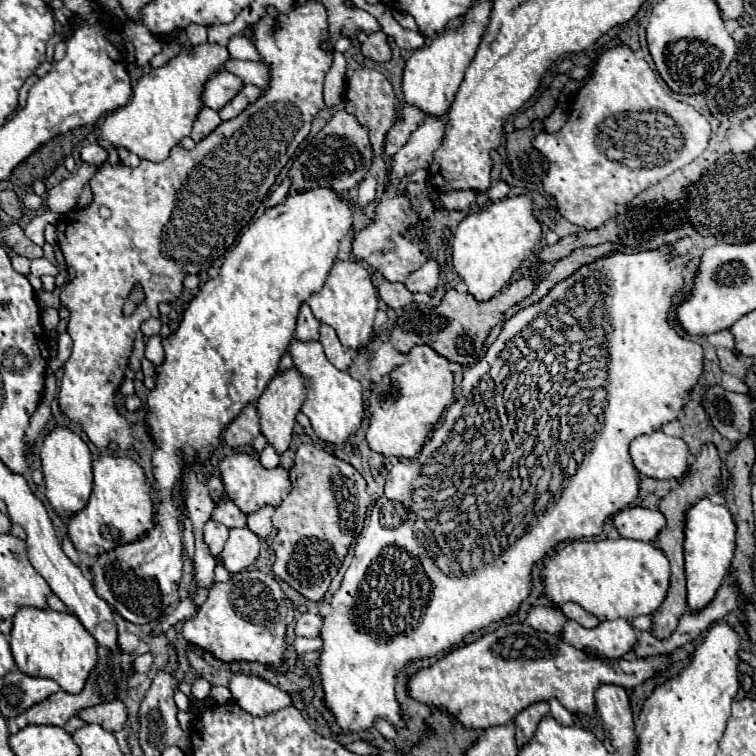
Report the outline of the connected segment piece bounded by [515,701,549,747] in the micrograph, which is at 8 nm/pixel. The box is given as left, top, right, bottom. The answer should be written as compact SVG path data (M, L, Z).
M539 701L539 703L533 703L529 705L527 709L523 709L517 717L515 717L515 727L517 727L517 733L515 733L515 739L517 739L517 747L523 747L535 733L537 729L537 723L549 715L549 703L547 701Z

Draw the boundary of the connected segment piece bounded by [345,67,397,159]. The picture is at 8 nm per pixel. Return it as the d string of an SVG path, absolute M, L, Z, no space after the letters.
M357 69L351 77L351 81L347 83L347 95L345 95L345 111L353 113L357 117L357 121L361 121L361 125L365 125L369 129L369 139L371 139L371 147L373 147L373 159L377 159L381 155L383 149L383 139L387 129L393 125L395 121L395 93L393 87L389 85L389 81L375 69Z

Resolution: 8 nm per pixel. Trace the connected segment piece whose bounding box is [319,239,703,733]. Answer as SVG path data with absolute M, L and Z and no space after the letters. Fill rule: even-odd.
M683 239L683 241L679 241L677 245L673 245L673 247L665 247L665 249L661 249L661 251L645 251L645 253L637 253L637 255L619 255L619 253L615 253L615 255L609 255L609 257L605 257L605 259L599 259L599 261L595 261L595 263L591 263L591 265L585 265L583 269L579 269L579 271L575 271L569 279L565 279L565 281L561 281L561 283L557 283L537 305L531 305L531 307L525 307L525 309L521 309L521 311L517 311L507 323L505 323L505 327L503 327L503 331L501 331L501 335L497 337L497 341L487 349L487 355L477 363L477 365L473 365L473 367L469 367L465 373L463 373L463 381L461 381L461 399L457 399L447 411L445 411L445 417L443 417L443 421L441 421L441 425L431 433L431 437L429 437L429 441L423 445L423 449L421 449L421 453L419 453L419 457L417 457L417 465L413 465L411 469L407 469L407 471L399 471L399 465L397 465L397 471L395 471L395 465L391 467L391 471L389 471L389 475L387 475L387 483L385 483L385 495L381 497L381 499L377 499L375 501L375 505L373 505L373 509L371 509L371 515L369 515L369 525L367 525L367 529L361 533L361 537L359 537L359 541L357 541L357 547L355 547L355 557L353 557L353 561L351 561L351 565L349 565L349 569L345 571L345 577L343 577L343 583L341 583L341 587L339 587L339 591L333 595L333 599L331 599L331 605L333 605L333 611L331 611L331 615L329 617L325 617L325 623L323 623L323 629L321 629L321 639L323 639L323 649L321 649L321 657L319 657L319 671L321 671L321 681L323 681L323 689L325 689L325 701L327 701L327 705L329 705L329 709L331 709L331 713L335 715L335 719L337 719L337 723L343 727L343 729L349 729L349 731L363 731L363 729L369 729L369 727L373 727L375 725L375 719L377 717L385 717L393 727L403 727L403 719L401 719L401 711L399 711L399 705L395 703L395 675L397 675L397 671L403 667L403 665L407 665L411 659L427 659L427 657L431 657L431 655L437 655L437 653L441 653L441 651L445 651L445 649L449 649L449 647L453 647L453 645L459 645L469 633L473 633L473 631L477 631L477 629L481 629L481 627L487 627L487 625L491 625L491 623L495 623L495 621L499 621L499 619L503 619L503 617L507 617L507 615L511 615L511 613L515 613L517 609L519 609L519 605L521 605L521 601L525 601L527 599L527 595L529 595L529 587L531 587L531 583L529 583L529 579L531 579L531 567L537 563L537 561L541 561L555 545L559 545L559 543L563 543L563 541L569 541L569 539L589 539L589 537L595 537L597 533L601 533L601 529L603 529L603 523L611 517L611 515L615 515L619 509L623 509L625 505L629 505L635 497L637 497L637 485L639 485L639 475L637 475L637 471L635 471L635 467L633 467L633 463L631 463L631 457L629 457L629 443L635 439L635 437L639 437L639 435L643 435L643 433L653 433L653 431L657 431L663 423L669 423L669 421L675 421L677 419L677 415L681 413L681 409L683 409L683 403L685 403L685 397L689 395L689 391L691 391L691 387L697 383L697 379L699 379L699 375L701 375L701 371L703 371L703 351L701 351L701 345L697 345L697 343L693 343L693 341L685 341L683 337L679 337L677 335L677 331L671 327L671 323L669 323L669 315L671 315L671 307L673 307L673 295L675 295L675 291L677 289L681 289L681 285L683 285L683 277L681 277L681 269L683 269L683 265L687 263L687 259L689 259L689 255L687 255L687 251L689 251L689 247L691 247L691 241L689 239ZM669 251L677 251L677 259L669 259L667 257L667 253ZM573 289L593 289L593 291L589 291L589 293L601 293L601 297L603 297L603 311L605 311L605 321L607 321L607 347L611 347L611 379L609 377L605 377L605 371L607 371L607 357L605 357L605 351L603 349L591 349L589 345L587 345L587 341L585 341L585 345L583 345L583 351L579 353L581 357L585 357L585 369L581 369L583 373L583 381L587 383L587 385L583 385L577 393L569 393L569 397L573 395L579 395L581 393L581 403L567 403L567 413L557 413L555 417L551 417L551 419L547 419L545 421L545 407L543 407L543 403L539 405L539 411L537 411L537 397L535 395L529 395L529 387L527 387L527 383L525 383L525 387L517 387L515 385L515 381L513 381L513 375L515 375L515 367L511 369L511 363L509 363L509 359L505 359L503 357L503 353L505 353L505 349L507 349L507 343L511 341L511 339L515 339L525 327L529 327L539 315L543 315L551 305L559 305ZM589 377L603 377L603 385L601 387L597 387L597 389L589 389Z

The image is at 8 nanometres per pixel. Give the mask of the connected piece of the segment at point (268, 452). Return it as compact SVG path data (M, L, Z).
M267 445L261 453L259 453L259 461L265 465L265 469L275 469L279 467L279 455L275 453L275 449L271 445Z

